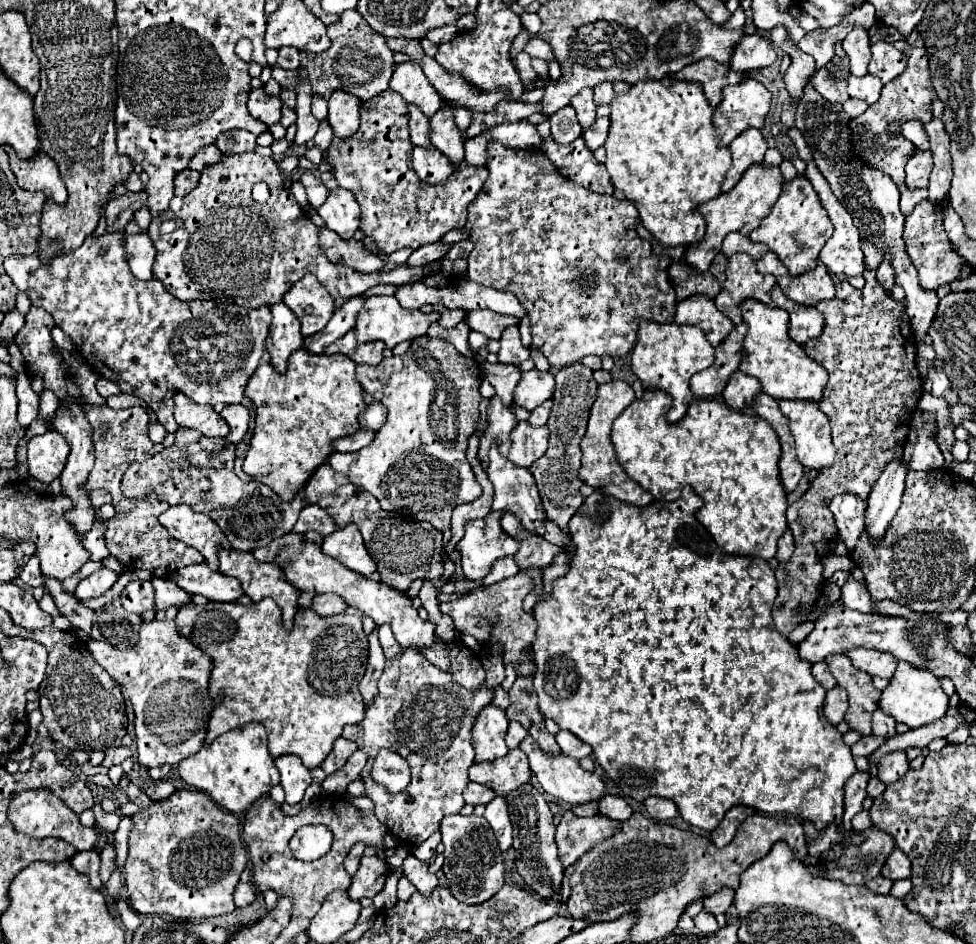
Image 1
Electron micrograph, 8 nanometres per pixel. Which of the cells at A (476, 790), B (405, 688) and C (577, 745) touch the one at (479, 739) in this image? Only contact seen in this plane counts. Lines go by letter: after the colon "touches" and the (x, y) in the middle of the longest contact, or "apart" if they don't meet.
A: apart
B: touches (471, 732)
C: apart

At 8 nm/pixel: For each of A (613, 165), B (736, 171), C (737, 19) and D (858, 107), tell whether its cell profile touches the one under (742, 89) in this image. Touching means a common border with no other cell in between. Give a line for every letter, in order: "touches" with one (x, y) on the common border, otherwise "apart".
A: touches (716, 130)
B: touches (743, 133)
C: apart
D: apart

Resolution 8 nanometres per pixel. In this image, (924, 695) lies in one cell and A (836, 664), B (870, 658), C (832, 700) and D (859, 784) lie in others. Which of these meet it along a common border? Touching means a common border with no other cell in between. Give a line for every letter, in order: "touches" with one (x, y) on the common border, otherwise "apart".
A: touches (879, 699)
B: touches (894, 669)
C: apart
D: apart

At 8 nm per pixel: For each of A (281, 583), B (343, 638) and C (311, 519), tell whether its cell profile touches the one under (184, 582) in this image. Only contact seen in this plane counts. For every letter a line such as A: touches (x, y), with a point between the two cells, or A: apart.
A: touches (234, 578)
B: touches (222, 601)
C: apart

